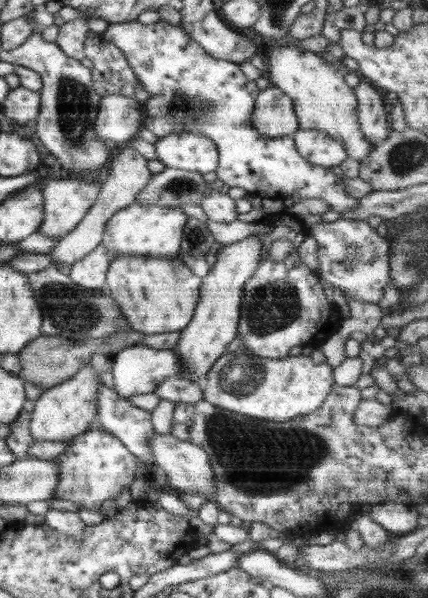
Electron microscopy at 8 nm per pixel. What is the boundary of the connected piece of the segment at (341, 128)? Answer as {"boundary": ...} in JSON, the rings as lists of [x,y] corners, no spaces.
{"boundary":[[[280,46],[268,55],[268,77],[270,85],[282,89],[294,104],[300,129],[320,130],[342,142],[348,157],[364,160],[374,147],[360,133],[358,103],[354,89],[343,81],[344,71],[336,69],[318,54],[300,47]]]}

